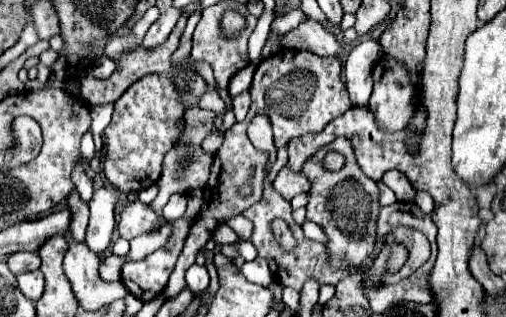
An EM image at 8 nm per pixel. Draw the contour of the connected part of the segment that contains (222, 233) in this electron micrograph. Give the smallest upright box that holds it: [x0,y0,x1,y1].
[213,225,239,245]

